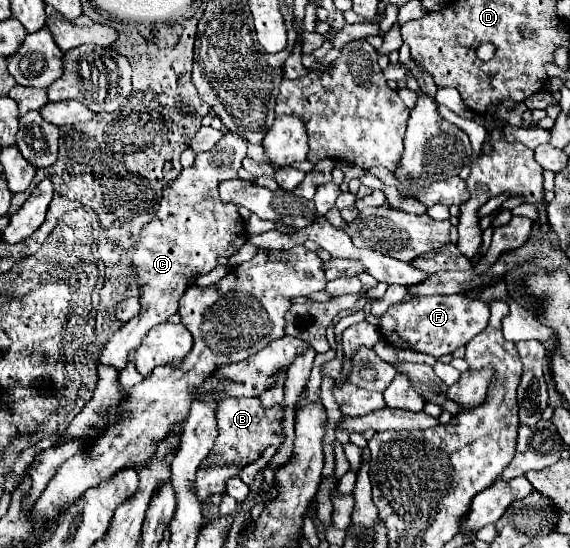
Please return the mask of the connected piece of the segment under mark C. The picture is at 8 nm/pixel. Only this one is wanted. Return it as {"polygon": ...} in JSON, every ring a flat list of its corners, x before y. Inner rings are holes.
{"polygon":[[225,133,223,139,207,153,195,157,193,167,181,169,179,177,163,189,161,205,151,223,147,223,133,247,133,275,141,291,141,313,125,323,107,343,99,357,101,363,123,369,131,349,139,347,145,333,177,311,181,293,201,275,213,271,221,257,235,255,247,241,247,231,235,203,223,203,219,183,237,179,241,161,247,155,247,141,235,133]]}

